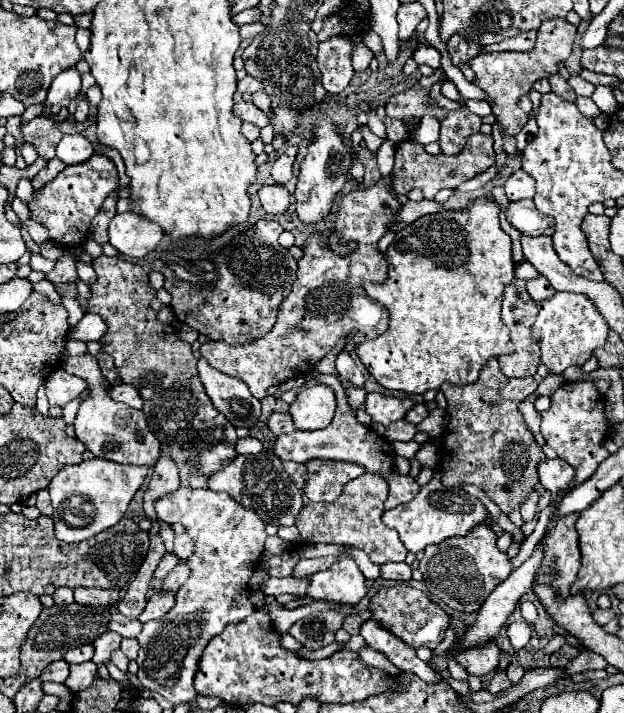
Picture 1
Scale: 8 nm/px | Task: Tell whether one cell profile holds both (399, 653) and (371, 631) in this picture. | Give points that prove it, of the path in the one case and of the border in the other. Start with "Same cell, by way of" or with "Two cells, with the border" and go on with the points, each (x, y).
Same cell, by way of (388, 648)

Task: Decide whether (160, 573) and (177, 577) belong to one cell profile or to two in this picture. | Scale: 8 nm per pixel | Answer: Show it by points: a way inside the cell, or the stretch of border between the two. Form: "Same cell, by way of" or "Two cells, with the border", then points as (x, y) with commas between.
Two cells, with the border (164, 580), (181, 560)

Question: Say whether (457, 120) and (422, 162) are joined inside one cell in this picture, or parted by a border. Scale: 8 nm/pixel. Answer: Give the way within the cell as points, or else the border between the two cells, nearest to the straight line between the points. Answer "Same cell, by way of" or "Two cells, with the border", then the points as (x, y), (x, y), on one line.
Two cells, with the border (441, 154), (449, 156), (457, 155), (464, 148), (467, 138), (471, 137), (473, 134), (480, 132)

